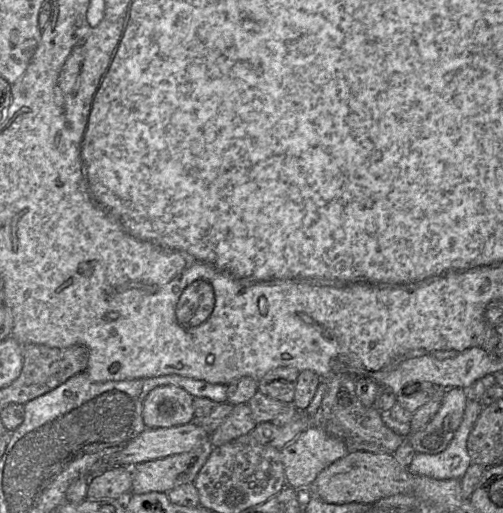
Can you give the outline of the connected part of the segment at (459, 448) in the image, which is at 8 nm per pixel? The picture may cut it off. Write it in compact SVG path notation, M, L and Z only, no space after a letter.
M467 399L461 424L446 449L438 454L416 453L408 470L438 480L461 480L471 464L467 438L481 410L479 402Z

